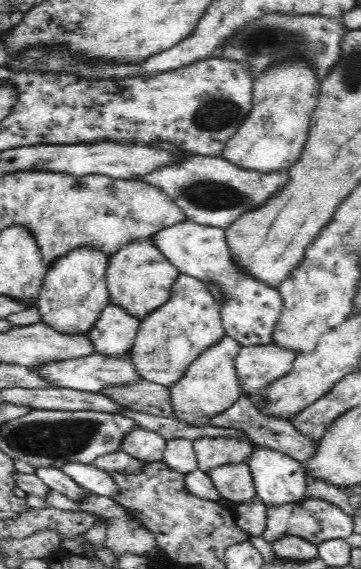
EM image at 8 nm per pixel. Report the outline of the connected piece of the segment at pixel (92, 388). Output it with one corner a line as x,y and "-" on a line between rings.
130,350
119,356
106,356
95,352
86,357
52,362
50,365
34,366
32,371
38,372
44,380
58,384
58,387
74,389
83,392
100,392
114,385
128,385
142,380
140,373
134,368

